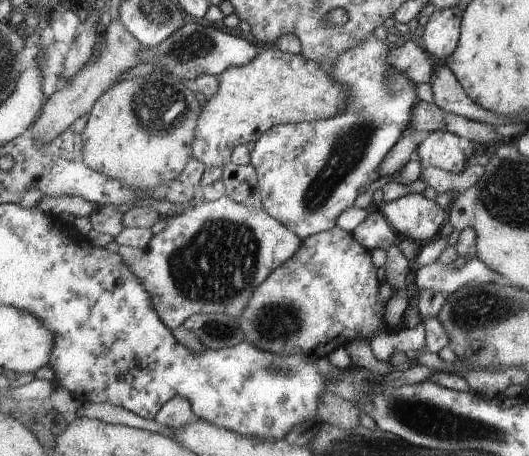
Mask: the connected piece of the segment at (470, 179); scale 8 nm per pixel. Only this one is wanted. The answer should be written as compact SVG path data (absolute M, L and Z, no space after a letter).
M479 164L466 167L458 174L430 166L430 168L421 169L420 177L438 194L450 194L455 200L474 186L484 174L486 174L486 167Z

